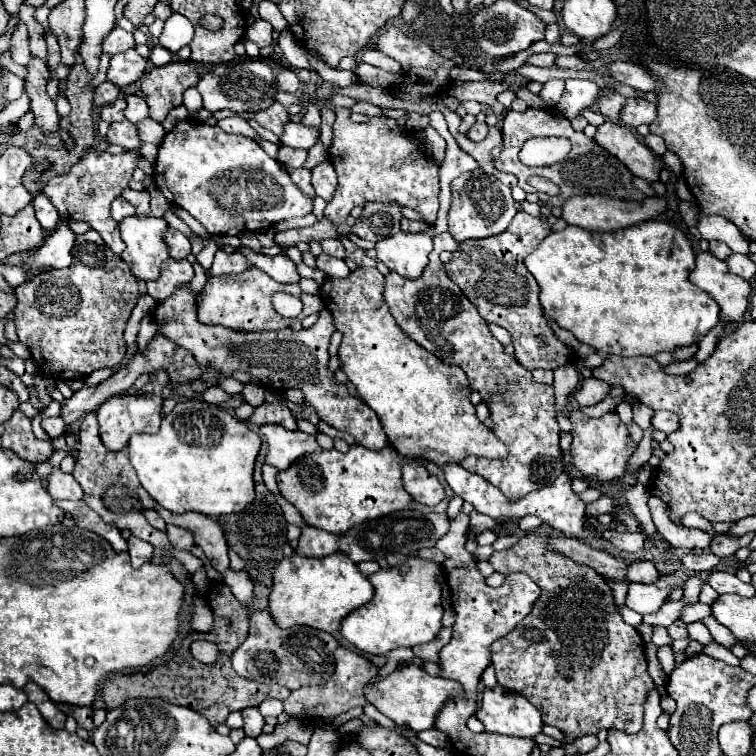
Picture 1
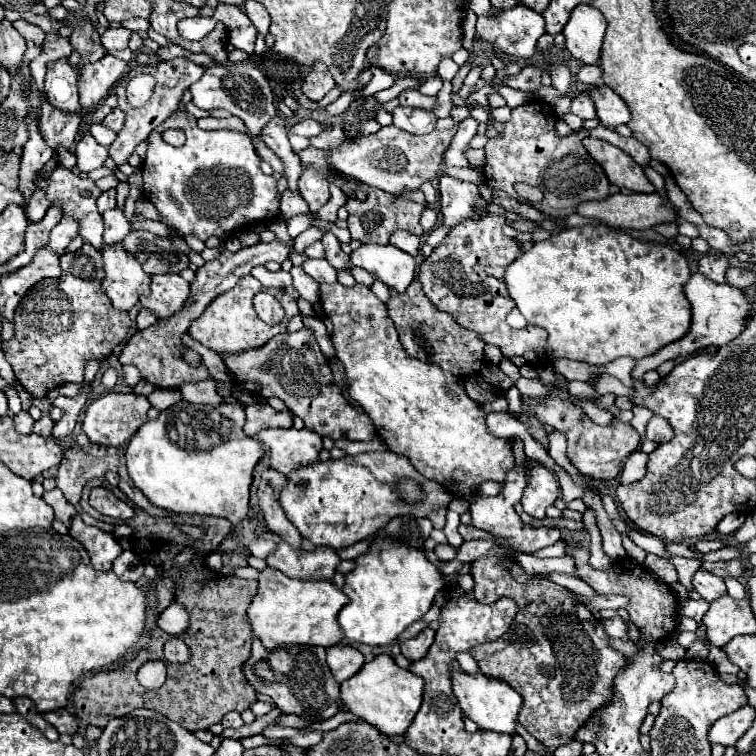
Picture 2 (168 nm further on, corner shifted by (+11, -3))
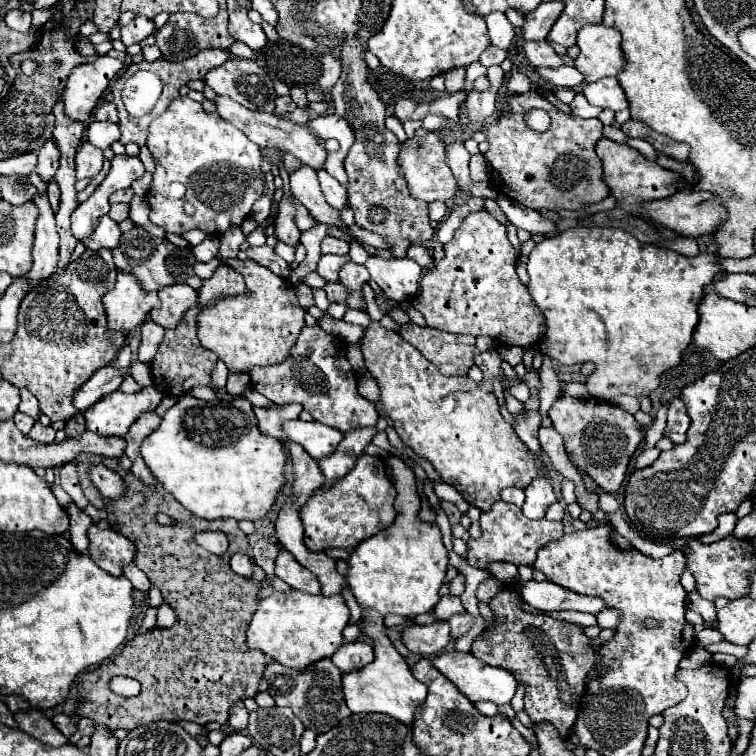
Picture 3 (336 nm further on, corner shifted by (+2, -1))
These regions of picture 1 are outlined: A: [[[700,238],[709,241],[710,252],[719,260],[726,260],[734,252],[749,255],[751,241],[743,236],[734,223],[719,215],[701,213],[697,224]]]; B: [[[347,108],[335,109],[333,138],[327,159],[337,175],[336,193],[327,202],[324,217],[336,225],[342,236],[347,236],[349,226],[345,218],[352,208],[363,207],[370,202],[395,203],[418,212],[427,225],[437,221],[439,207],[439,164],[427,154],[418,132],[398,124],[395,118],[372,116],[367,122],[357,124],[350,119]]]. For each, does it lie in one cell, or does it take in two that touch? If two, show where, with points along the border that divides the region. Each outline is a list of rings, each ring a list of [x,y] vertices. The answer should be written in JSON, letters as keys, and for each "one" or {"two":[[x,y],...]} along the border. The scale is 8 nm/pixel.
{"A":{"two":[[709,241],[711,239],[723,241],[734,251]]},"B":"one"}

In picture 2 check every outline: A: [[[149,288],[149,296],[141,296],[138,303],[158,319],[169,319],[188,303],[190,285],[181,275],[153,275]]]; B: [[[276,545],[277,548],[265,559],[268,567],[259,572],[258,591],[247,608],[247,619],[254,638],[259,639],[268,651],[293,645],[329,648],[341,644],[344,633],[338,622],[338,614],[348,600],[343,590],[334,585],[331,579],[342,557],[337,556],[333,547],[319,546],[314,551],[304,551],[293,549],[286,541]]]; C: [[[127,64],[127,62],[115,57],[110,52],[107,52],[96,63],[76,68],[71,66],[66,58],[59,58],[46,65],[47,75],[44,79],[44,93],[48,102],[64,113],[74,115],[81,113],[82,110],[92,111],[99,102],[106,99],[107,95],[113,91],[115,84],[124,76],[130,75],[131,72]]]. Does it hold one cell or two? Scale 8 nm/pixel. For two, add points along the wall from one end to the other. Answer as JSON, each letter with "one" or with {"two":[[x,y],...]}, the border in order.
{"A":"one","B":{"two":[[268,566],[280,570],[292,578],[324,579],[330,581]]},"C":{"two":[[76,68],[77,101],[82,109]]}}

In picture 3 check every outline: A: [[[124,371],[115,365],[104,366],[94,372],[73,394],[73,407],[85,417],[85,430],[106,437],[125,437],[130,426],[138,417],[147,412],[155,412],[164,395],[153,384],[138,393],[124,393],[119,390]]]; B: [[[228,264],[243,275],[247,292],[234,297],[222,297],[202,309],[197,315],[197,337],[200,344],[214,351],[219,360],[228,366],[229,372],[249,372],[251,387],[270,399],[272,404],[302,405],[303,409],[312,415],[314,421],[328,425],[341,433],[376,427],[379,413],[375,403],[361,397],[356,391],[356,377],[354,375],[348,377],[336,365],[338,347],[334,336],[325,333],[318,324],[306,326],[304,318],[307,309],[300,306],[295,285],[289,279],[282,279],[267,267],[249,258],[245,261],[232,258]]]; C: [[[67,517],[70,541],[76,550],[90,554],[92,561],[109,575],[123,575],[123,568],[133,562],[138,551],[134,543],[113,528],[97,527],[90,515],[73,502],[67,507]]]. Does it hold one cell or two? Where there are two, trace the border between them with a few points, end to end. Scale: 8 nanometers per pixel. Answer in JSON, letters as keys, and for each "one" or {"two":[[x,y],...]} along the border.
{"A":{"two":[[118,390],[102,396],[82,412]]},"B":{"two":[[305,326],[301,329],[283,360],[274,364],[255,365],[249,371]]},"C":{"two":[[93,524],[86,530],[89,541],[87,546],[88,552]]}}

